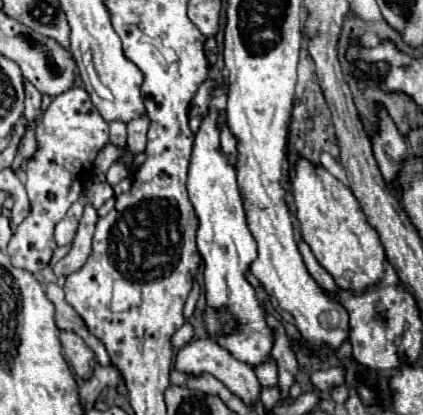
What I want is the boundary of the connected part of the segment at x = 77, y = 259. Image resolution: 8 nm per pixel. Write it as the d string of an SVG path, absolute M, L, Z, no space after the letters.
M86 203L84 205L84 213L82 213L82 219L80 219L80 225L78 225L78 233L74 237L74 243L72 243L72 249L66 257L62 257L56 265L54 265L54 273L60 277L68 277L70 273L78 271L88 255L90 255L90 243L92 243L92 235L94 235L94 229L96 229L96 221L98 221L98 211L92 203Z

